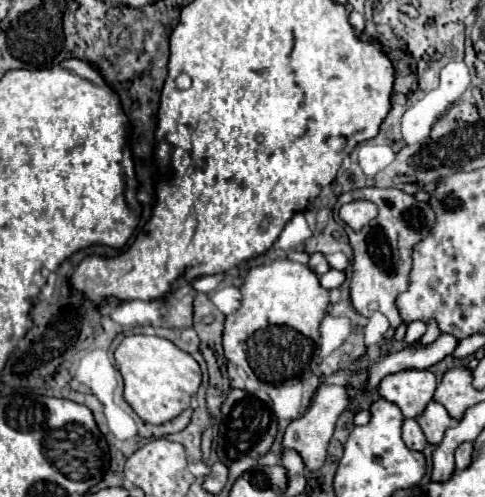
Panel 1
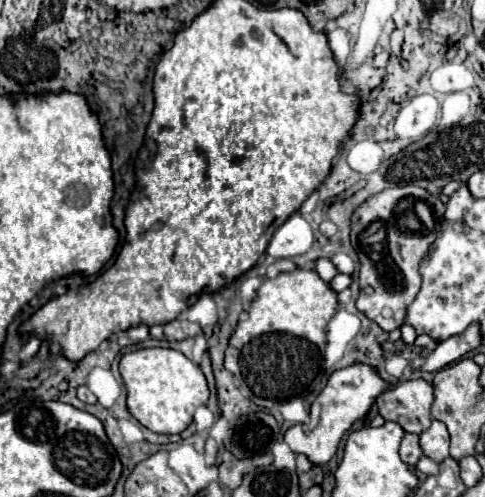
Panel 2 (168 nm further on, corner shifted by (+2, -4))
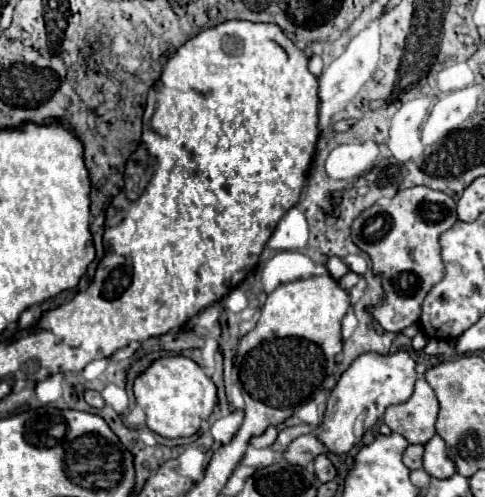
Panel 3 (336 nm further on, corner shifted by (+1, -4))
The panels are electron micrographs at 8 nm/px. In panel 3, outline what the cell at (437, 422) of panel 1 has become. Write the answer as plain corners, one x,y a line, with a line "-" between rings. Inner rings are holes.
434,434
424,448
426,448
426,452
424,452
424,470
430,476
448,478
448,476
452,476
456,472
452,460
446,454
446,444
444,444
442,436

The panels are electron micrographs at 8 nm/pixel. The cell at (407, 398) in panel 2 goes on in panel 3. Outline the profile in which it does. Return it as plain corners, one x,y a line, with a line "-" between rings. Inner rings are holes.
424,378
416,380
414,394
404,404
388,406
384,422
392,432
402,434
410,444
426,444
434,436
438,400

